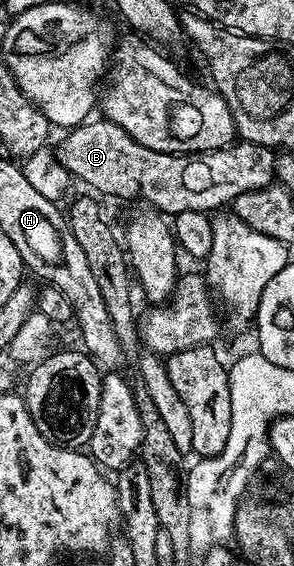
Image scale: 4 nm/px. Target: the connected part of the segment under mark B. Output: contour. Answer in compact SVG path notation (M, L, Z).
M106 117L99 120L80 123L78 127L70 128L66 132L63 144L57 147L57 154L61 165L65 167L71 177L88 183L95 191L103 195L120 195L123 199L131 199L140 195L144 204L150 205L156 211L163 212L168 217L186 211L218 212L226 205L234 204L241 193L256 191L262 187L270 187L275 173L275 155L272 148L262 147L256 143L236 141L230 147L222 147L216 151L196 151L182 155L170 155L164 151L154 151L141 145L121 125L111 123Z

